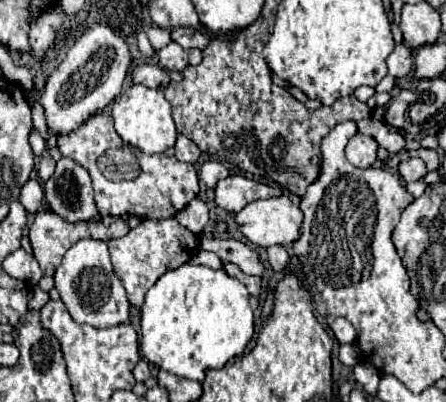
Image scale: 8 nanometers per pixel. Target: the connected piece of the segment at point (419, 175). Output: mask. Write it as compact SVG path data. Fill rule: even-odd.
M406 158L398 164L400 176L404 178L404 182L416 182L422 180L426 176L426 166L420 158Z

